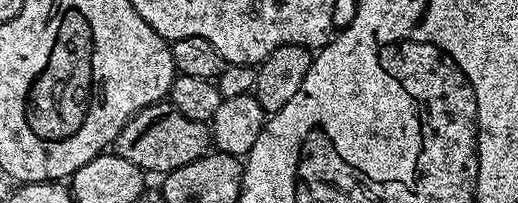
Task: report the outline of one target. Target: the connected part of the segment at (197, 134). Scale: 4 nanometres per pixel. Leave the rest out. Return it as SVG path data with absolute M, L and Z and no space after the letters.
M157 103L140 109L122 127L116 136L114 152L117 157L134 163L145 174L167 175L178 167L186 167L194 159L204 156L210 149L210 129L203 121L191 121L171 104Z

